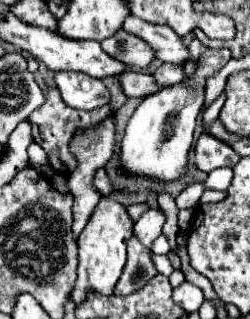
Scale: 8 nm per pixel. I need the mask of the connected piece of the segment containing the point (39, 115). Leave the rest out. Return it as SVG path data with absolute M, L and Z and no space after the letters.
M49 87L47 91L47 101L41 109L33 111L29 115L29 121L33 125L33 139L51 155L51 153L57 153L59 155L59 163L51 163L53 169L57 173L71 173L75 167L77 167L77 159L75 155L69 151L69 143L73 139L73 135L77 131L85 131L89 127L95 127L97 123L101 123L103 119L107 117L113 117L115 115L115 109L111 109L111 105L107 107L101 107L97 111L79 111L79 109L71 109L69 105L63 103L61 95L59 95L59 89L57 87Z

